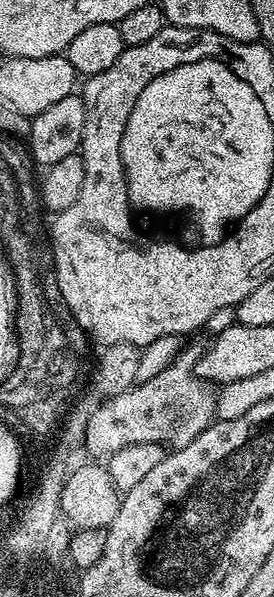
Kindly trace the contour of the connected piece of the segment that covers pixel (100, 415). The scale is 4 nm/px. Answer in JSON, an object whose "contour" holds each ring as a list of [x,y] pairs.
{"contour":[[[185,342],[180,355],[162,373],[129,391],[105,399],[91,412],[93,415],[89,417],[88,424],[82,427],[83,446],[88,446],[92,455],[107,457],[126,449],[126,445],[158,443],[165,449],[190,445],[190,441],[194,441],[194,437],[198,437],[217,418],[217,392],[207,382],[197,379],[195,373],[196,363],[205,350],[203,342]]]}

